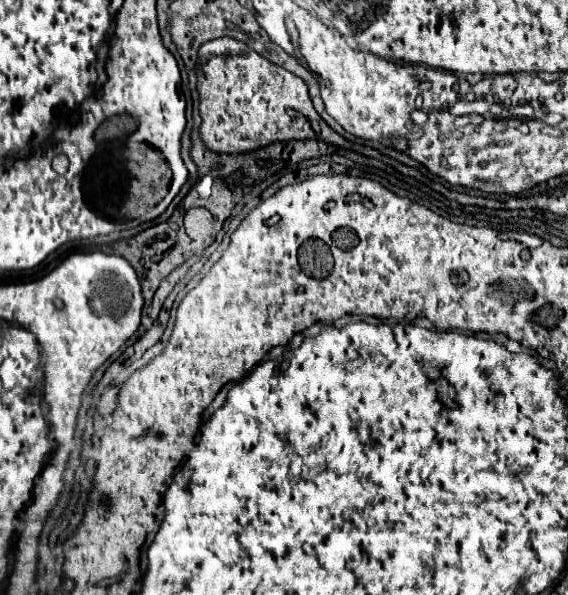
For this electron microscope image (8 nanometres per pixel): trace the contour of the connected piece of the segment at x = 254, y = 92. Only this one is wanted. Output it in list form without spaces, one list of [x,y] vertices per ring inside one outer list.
[[[217,38],[205,42],[199,48],[197,92],[199,92],[199,114],[201,114],[199,136],[203,146],[211,152],[243,154],[265,148],[273,142],[321,138],[321,116],[313,108],[307,84],[299,76],[287,72],[285,68],[271,64],[267,58],[259,56],[255,50],[251,50],[247,44],[239,40]]]

